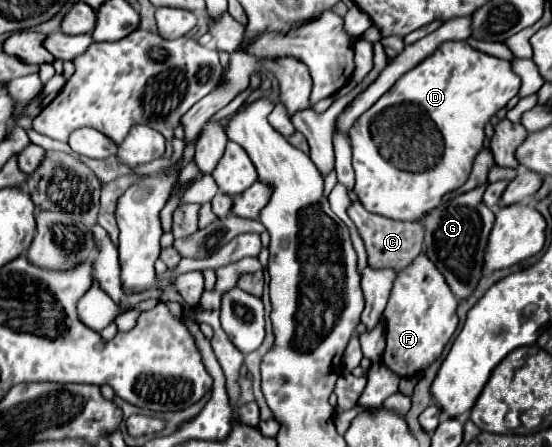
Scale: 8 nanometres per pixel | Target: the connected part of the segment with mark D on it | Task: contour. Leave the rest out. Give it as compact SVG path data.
M448 40L446 44L440 44L436 48L434 54L430 54L426 60L422 60L422 64L418 64L416 68L412 68L410 72L406 72L406 76L402 76L394 88L390 88L390 92L386 92L370 110L366 110L358 120L356 124L352 126L350 130L350 144L352 144L352 166L354 166L354 172L356 172L356 186L354 186L354 192L360 200L360 204L372 212L372 214L378 214L378 216L384 216L384 218L392 218L392 220L422 220L422 216L426 216L426 212L432 212L444 194L448 192L454 192L456 188L460 188L468 176L470 176L470 170L472 170L472 162L476 158L476 154L482 150L484 146L484 128L486 124L502 110L506 108L506 104L518 96L518 90L520 90L520 76L514 74L510 62L506 60L500 60L496 56L490 56L490 54L484 54L484 52L478 52L474 50L468 42L454 42L454 40Z

